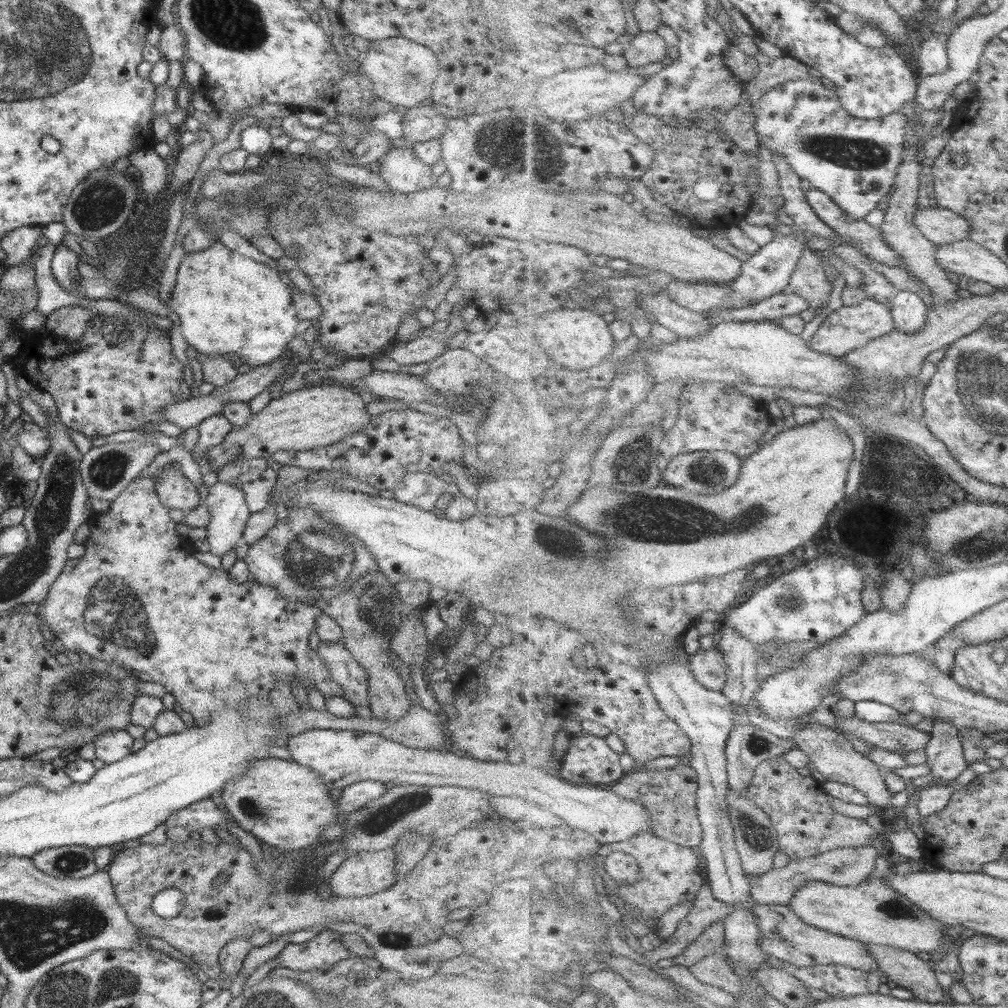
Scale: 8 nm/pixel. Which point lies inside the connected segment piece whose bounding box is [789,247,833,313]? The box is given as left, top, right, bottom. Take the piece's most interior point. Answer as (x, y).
(809, 281)

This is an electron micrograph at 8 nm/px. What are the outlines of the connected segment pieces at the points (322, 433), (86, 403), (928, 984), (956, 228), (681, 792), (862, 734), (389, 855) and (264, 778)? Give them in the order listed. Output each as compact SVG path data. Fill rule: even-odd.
M325 381L305 386L270 400L258 414L250 414L247 425L231 431L217 446L207 449L205 460L213 472L233 462L253 458L268 458L277 452L303 452L326 447L367 426L372 416L367 414L366 402L349 387Z
M135 309L132 317L93 313L83 334L73 340L61 339L49 331L26 331L21 337L17 355L12 356L10 362L34 388L49 394L63 427L81 433L89 440L119 431L139 431L141 427L161 423L165 407L191 398L183 381L183 365L171 353L168 333L149 323L143 310Z
M866 944L869 953L882 968L883 978L890 985L906 988L917 1001L943 1003L947 988L939 984L929 961L921 960L913 952L893 946Z
M939 206L919 209L914 223L936 245L969 239L971 230L970 222L964 216Z
M679 762L666 770L635 768L609 787L619 796L640 802L648 808L652 818L650 830L657 836L687 847L702 845L704 830L699 820L699 773L690 764Z
M857 715L849 718L838 718L836 728L851 734L875 747L902 754L917 748L926 748L931 740L930 732L921 732L911 726L899 723L872 723L860 719Z
M392 847L352 853L329 877L329 889L335 897L360 898L389 889L393 878L395 857Z
M251 759L238 777L221 788L227 816L271 850L296 851L311 844L320 846L324 843L319 835L320 828L330 823L336 813L336 800L327 796L329 790L320 783L321 778L315 771L289 760Z

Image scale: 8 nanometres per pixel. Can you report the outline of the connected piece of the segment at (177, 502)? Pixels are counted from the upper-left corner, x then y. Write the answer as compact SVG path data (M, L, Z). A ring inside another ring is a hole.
M166 464L154 475L154 489L159 502L173 510L191 510L197 507L201 500L195 485L184 477L174 464Z

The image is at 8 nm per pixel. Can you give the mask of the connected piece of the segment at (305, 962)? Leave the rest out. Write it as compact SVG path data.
M323 929L311 940L301 944L288 943L275 957L280 967L296 971L326 971L332 964L349 958L349 952L337 941L339 934Z

